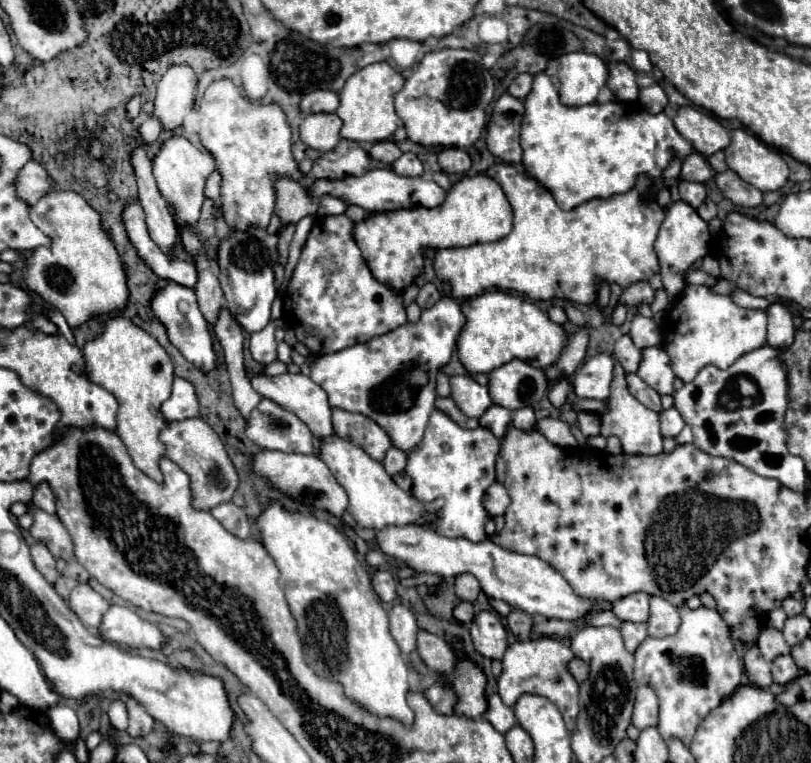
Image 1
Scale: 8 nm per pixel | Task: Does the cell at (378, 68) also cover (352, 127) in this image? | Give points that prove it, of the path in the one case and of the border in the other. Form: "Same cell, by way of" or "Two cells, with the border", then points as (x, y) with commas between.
Same cell, by way of (375, 112)

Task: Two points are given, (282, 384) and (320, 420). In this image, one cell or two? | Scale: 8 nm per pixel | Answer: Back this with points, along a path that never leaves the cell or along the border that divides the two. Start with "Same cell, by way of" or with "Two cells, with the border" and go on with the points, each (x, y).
Same cell, by way of (303, 400)

